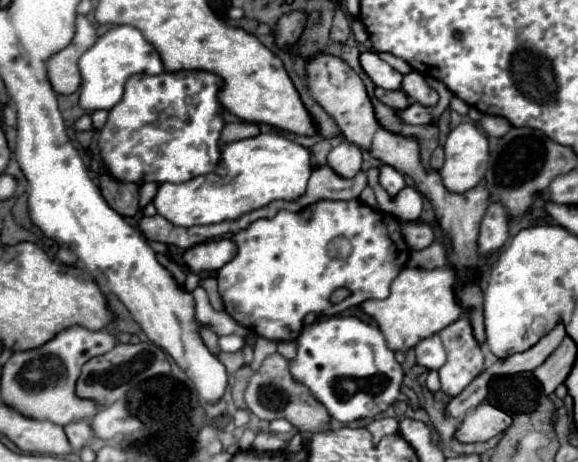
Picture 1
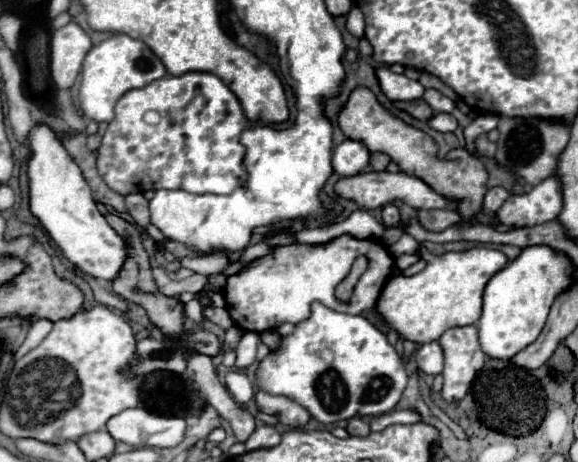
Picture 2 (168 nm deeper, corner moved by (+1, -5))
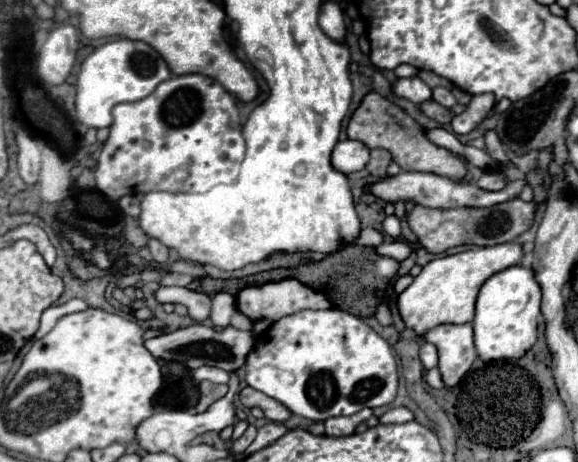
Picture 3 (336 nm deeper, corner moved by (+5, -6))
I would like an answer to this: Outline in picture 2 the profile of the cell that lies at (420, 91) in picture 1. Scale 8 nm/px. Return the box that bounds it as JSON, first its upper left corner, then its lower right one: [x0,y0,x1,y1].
[423,90,455,112]

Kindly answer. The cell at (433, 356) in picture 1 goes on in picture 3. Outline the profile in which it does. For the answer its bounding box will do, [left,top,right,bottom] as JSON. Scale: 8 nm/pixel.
[419,343,437,369]

